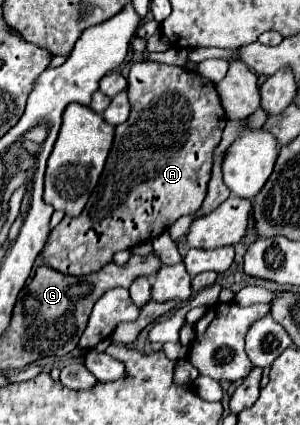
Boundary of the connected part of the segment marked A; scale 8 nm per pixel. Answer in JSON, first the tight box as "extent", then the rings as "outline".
{"extent":[41,62,227,276],"outline":[[[135,62],[129,70],[127,80],[131,114],[127,122],[115,128],[115,140],[107,164],[95,186],[97,210],[89,212],[85,208],[83,214],[77,218],[65,216],[59,226],[51,230],[47,246],[41,254],[41,260],[47,266],[63,274],[81,276],[101,270],[113,260],[115,252],[129,250],[145,240],[153,240],[159,234],[167,232],[177,218],[197,212],[207,194],[207,182],[213,166],[213,150],[219,144],[221,132],[227,122],[215,84],[197,72],[167,66],[161,62]]]}

